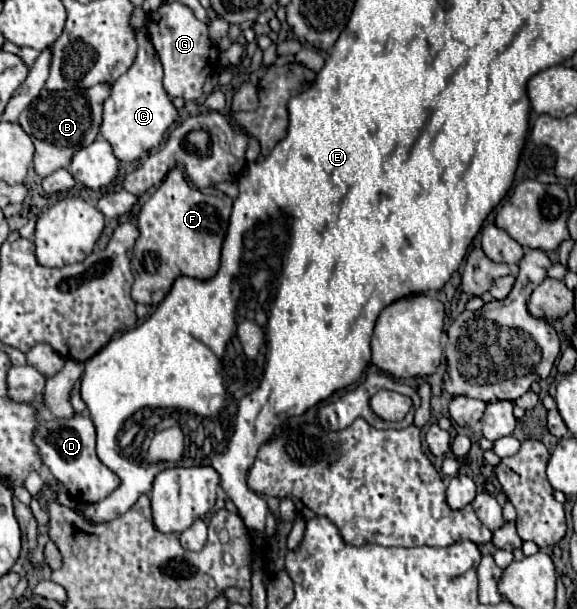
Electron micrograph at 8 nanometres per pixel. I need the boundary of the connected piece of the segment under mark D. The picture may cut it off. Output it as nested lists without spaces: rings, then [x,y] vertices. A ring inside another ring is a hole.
[[[74,414],[72,418],[44,418],[34,430],[34,444],[38,446],[42,464],[48,466],[52,476],[68,490],[74,502],[98,502],[112,494],[120,484],[120,478],[96,456],[96,426],[92,424],[90,416]]]

